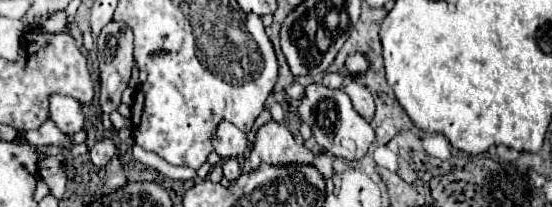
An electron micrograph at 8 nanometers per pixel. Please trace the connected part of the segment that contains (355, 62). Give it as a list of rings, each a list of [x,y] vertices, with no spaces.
[[[351,53],[351,57],[347,57],[347,61],[345,61],[345,69],[351,75],[361,75],[369,67],[371,67],[371,63],[369,63],[369,59],[367,59],[365,53]]]

